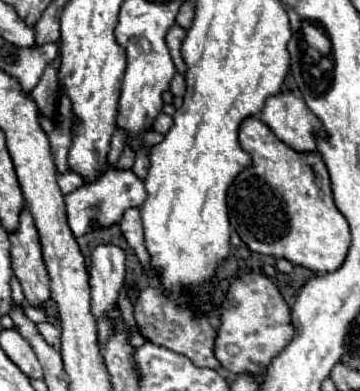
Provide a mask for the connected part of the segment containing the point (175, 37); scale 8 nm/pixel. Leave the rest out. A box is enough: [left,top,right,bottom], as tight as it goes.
[166,24,186,74]

